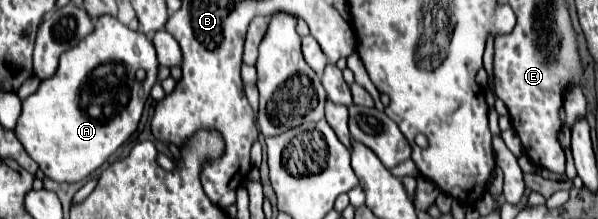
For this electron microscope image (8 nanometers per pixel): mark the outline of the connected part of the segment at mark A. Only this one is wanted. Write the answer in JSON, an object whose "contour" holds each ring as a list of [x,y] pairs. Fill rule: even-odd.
{"contour":[[[100,16],[92,36],[80,40],[60,56],[58,72],[44,80],[40,88],[22,102],[22,116],[16,124],[16,136],[40,170],[56,182],[80,182],[100,168],[138,128],[144,102],[158,82],[158,58],[152,40],[144,32],[134,32],[114,16]]]}

